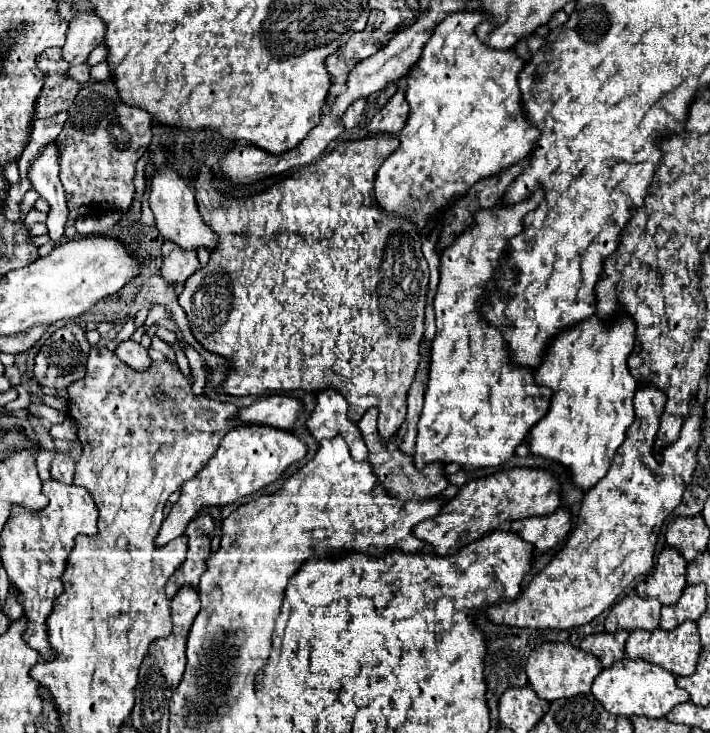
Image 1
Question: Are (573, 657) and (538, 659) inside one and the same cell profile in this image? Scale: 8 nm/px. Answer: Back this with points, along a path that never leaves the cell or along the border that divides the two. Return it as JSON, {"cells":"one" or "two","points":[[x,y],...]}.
{"cells":"one","points":[[554,666]]}

